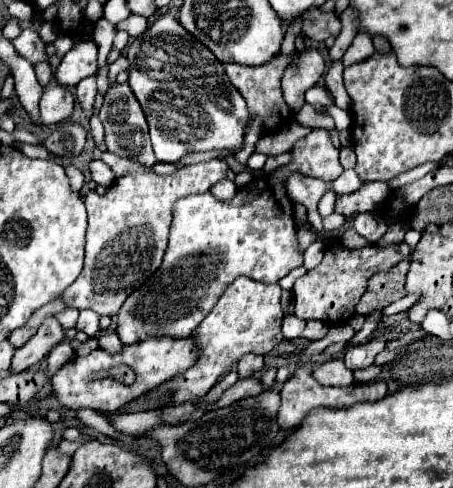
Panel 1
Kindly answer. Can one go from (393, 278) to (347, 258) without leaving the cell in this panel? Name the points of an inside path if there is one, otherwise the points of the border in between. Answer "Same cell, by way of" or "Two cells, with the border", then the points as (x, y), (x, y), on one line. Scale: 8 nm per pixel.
Two cells, with the border (355, 313), (356, 305), (364, 296), (369, 280), (376, 273), (387, 271), (395, 267), (402, 259), (410, 257)

